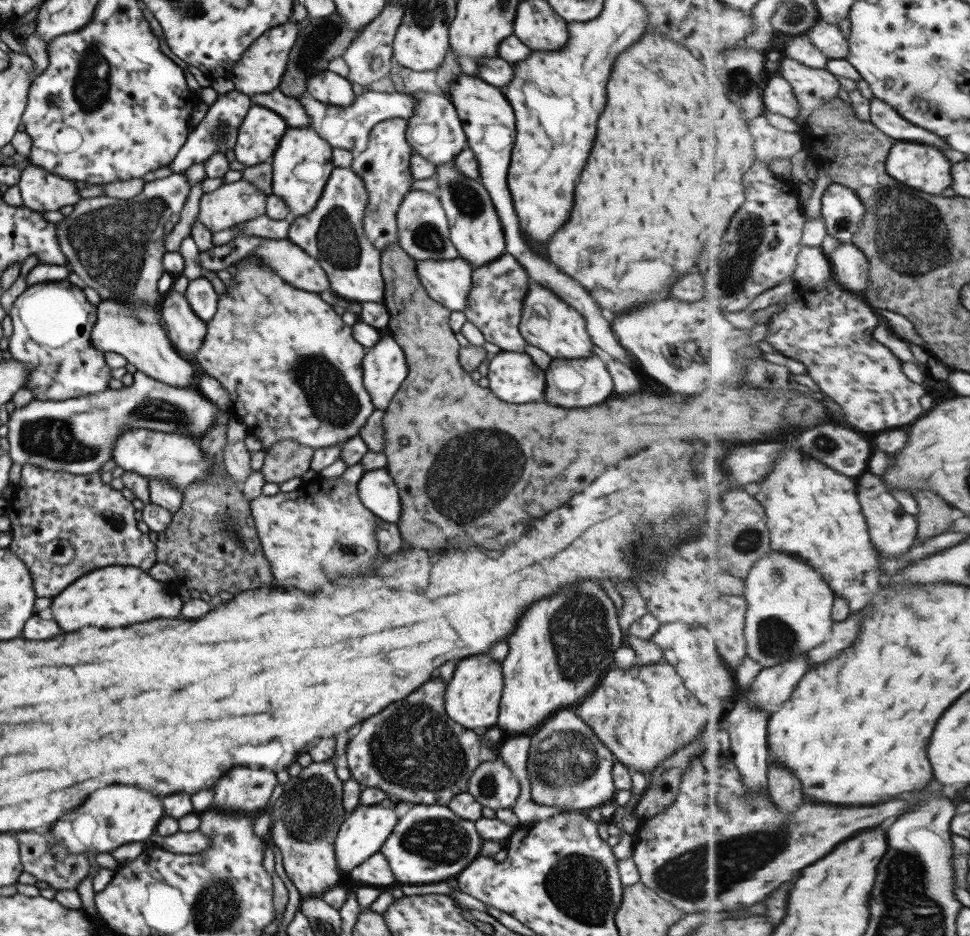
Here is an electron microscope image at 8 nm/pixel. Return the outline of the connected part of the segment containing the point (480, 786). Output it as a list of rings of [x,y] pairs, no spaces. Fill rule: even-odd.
[[[499,755],[496,760],[488,760],[477,766],[468,783],[468,792],[476,802],[495,811],[514,806],[520,786],[507,767]]]

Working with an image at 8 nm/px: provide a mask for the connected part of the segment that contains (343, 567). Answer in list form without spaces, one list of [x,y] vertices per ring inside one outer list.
[[[317,475],[302,482],[294,491],[280,491],[274,496],[261,494],[250,500],[262,552],[270,560],[274,578],[280,580],[280,584],[300,590],[316,590],[340,574],[366,572],[374,564],[376,552],[379,552],[375,530],[380,518],[372,514],[360,499],[340,500],[340,496],[358,496],[358,484],[347,482],[342,476],[325,478]]]

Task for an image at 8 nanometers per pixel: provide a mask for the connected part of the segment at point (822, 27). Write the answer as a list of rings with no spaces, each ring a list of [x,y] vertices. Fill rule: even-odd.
[[[823,18],[810,30],[810,38],[831,59],[847,59],[851,53],[851,38],[846,39],[839,26]]]

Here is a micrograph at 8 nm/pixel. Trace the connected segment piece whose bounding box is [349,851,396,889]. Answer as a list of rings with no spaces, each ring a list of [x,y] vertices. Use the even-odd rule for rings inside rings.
[[[378,851],[368,860],[364,860],[360,866],[349,872],[352,880],[364,882],[364,886],[376,886],[383,889],[389,889],[396,885],[395,876],[390,870],[388,860]]]

